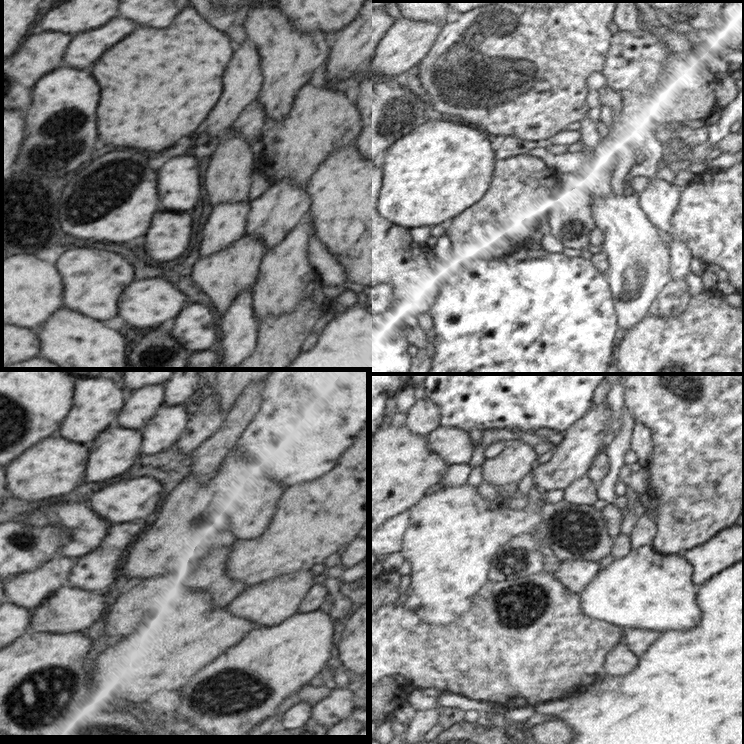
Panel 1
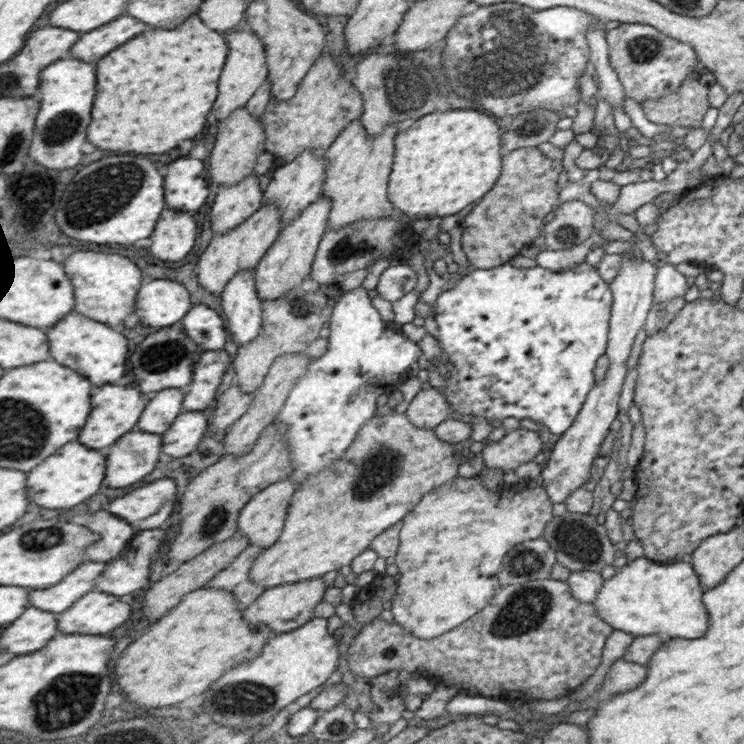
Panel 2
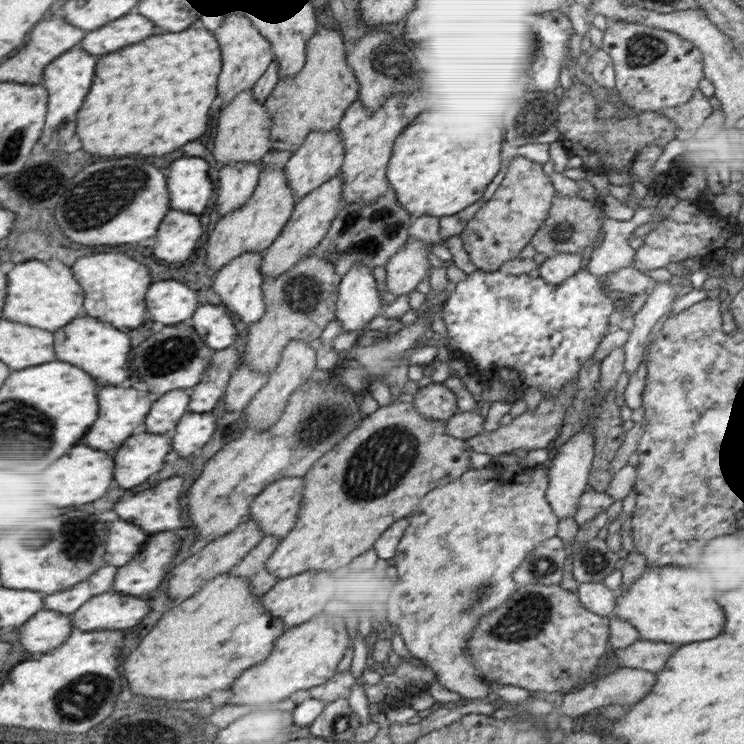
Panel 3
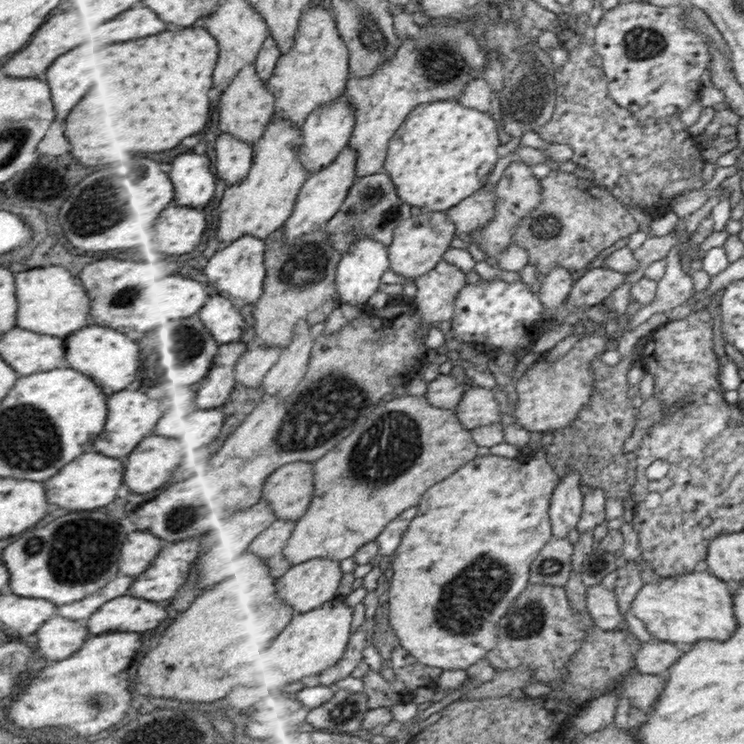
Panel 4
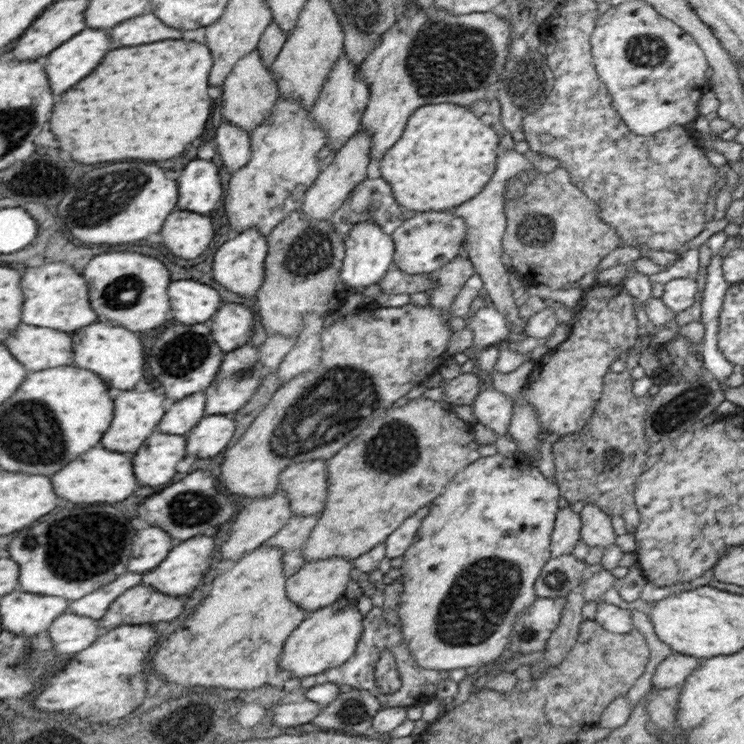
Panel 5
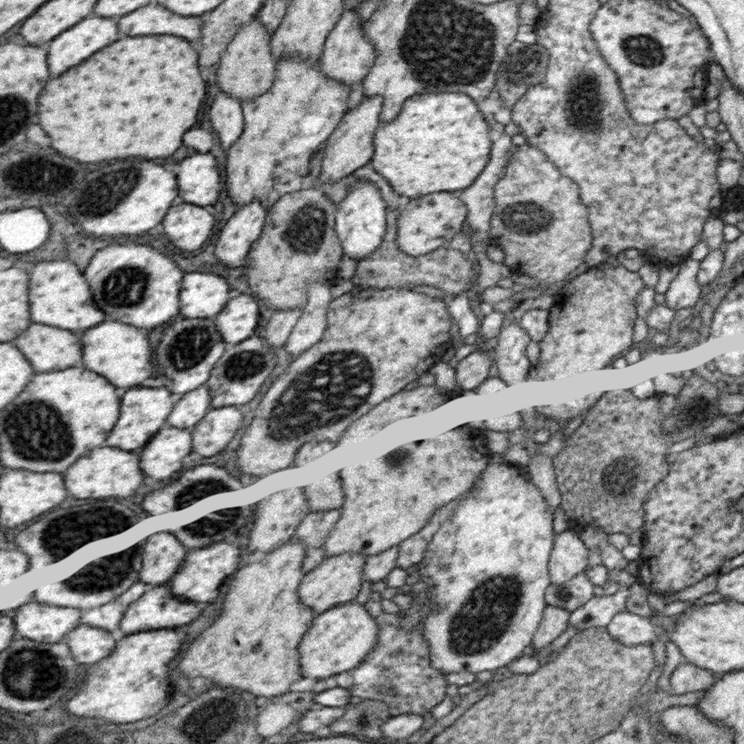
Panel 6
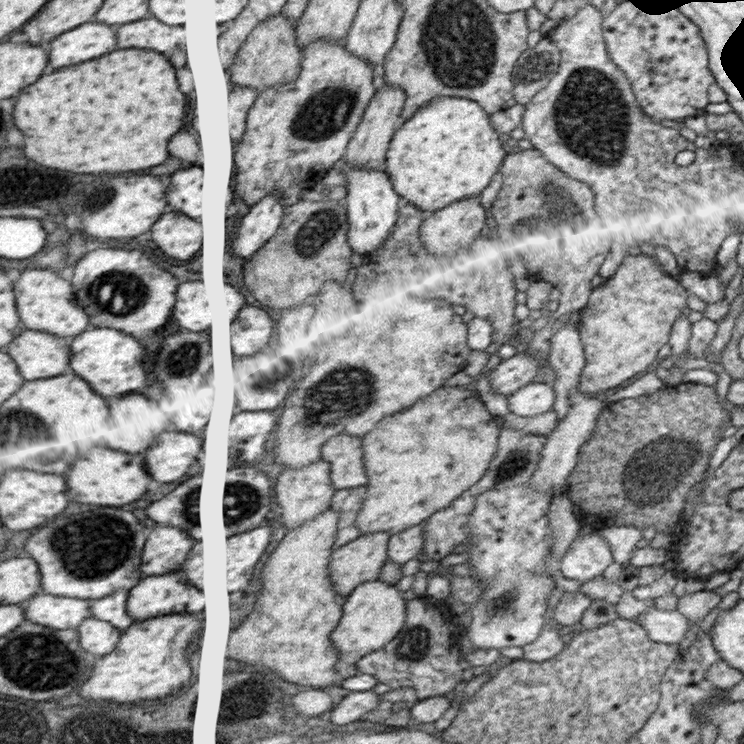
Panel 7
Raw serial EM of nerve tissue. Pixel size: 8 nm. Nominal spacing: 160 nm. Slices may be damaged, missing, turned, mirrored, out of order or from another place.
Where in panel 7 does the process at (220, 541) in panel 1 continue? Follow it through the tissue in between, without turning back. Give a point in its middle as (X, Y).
(304, 494)

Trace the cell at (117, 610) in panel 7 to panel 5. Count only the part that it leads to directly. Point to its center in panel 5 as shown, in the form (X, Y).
(96, 606)

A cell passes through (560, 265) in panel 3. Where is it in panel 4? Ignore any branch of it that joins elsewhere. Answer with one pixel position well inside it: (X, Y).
(558, 284)

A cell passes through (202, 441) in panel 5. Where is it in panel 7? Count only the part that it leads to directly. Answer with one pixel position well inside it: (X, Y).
(246, 438)

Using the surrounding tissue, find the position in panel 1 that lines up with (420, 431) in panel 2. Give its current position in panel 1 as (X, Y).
(422, 430)

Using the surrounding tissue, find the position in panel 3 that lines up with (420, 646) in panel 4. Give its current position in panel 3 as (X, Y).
(422, 652)

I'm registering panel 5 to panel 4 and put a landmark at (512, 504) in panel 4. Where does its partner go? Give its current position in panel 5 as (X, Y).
(514, 510)

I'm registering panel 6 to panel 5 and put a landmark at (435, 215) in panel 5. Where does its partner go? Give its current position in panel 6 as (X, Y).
(431, 203)

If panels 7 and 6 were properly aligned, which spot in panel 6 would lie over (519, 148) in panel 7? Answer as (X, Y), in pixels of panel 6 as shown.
(507, 138)

